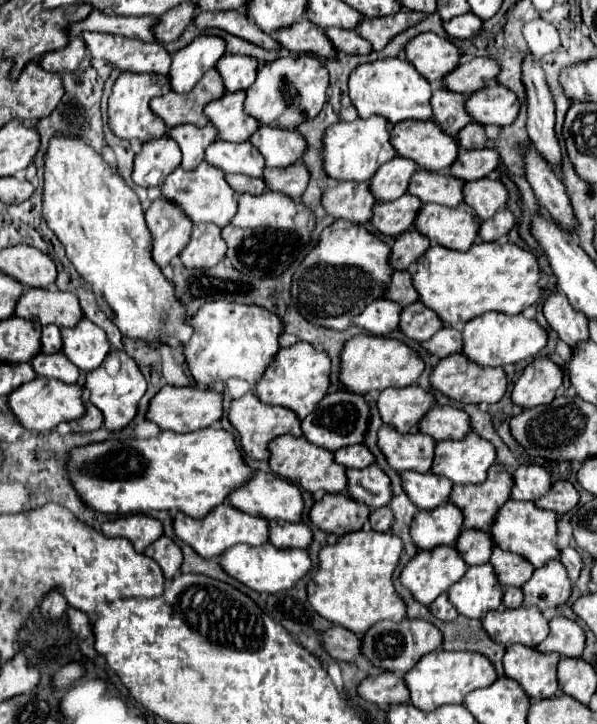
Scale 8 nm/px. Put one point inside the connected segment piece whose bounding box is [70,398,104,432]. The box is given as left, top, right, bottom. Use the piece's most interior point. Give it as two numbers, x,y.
92,420

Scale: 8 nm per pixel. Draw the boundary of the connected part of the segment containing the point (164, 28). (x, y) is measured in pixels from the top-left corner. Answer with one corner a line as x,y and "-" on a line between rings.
180,2
166,14
160,14
158,22
154,24
154,38
164,44
174,42
184,32
184,28
190,26
194,18
194,10
196,6
192,2

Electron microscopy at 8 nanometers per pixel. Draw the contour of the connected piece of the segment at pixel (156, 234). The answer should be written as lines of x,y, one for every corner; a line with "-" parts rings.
162,198
146,210
146,226
152,234
150,254
160,268
168,266
170,260
186,248
186,242
190,242
192,222
186,222
186,218
178,214
178,208
162,202

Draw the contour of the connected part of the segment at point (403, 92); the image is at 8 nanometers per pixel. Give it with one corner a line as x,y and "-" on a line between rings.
382,58
370,64
360,64
354,72
350,72
348,80
350,100
358,110
360,118
368,116
384,116
390,124
402,120
430,120
430,84
422,78
414,66
410,66
404,58

